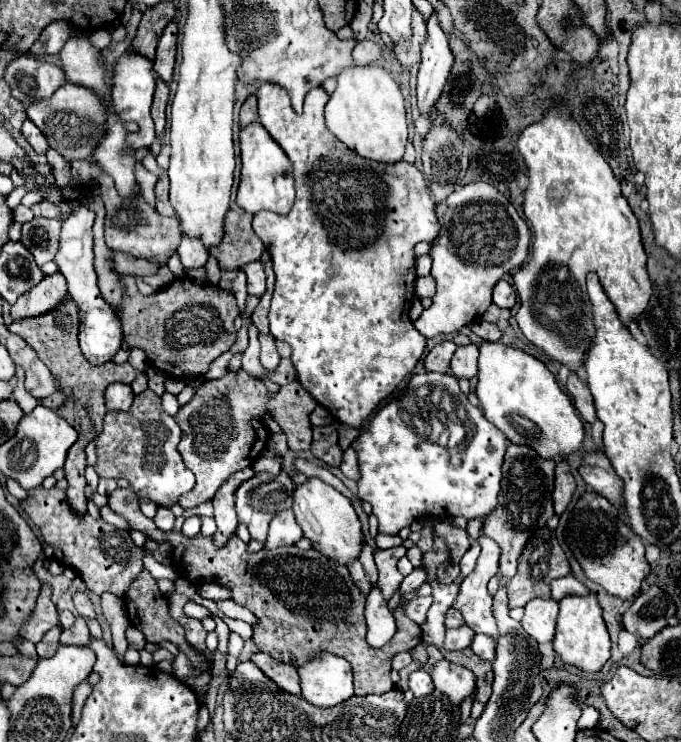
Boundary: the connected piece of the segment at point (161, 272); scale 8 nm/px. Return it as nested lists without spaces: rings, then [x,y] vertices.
[[[162,265],[158,271],[156,271],[156,275],[150,275],[150,277],[146,277],[144,279],[148,285],[152,285],[152,287],[166,287],[169,283],[175,281],[175,276],[172,274],[172,271],[166,265]]]

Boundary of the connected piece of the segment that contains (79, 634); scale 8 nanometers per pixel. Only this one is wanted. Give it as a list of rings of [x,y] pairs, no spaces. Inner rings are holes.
[[[76,617],[74,625],[62,631],[60,643],[64,643],[64,645],[76,645],[76,647],[82,647],[82,645],[88,645],[88,635],[90,635],[90,631],[88,631],[86,621],[84,621],[82,617]]]

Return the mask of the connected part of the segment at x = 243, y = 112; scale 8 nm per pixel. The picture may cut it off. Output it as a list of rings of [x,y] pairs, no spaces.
[[[248,97],[240,109],[240,127],[246,127],[250,123],[258,121],[258,109],[256,109],[256,97]]]

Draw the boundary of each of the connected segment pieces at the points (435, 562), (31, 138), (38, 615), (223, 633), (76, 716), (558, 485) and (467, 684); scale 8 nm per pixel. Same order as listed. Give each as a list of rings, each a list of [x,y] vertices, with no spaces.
[[[440,537],[433,538],[433,547],[430,551],[423,554],[422,568],[427,573],[427,581],[436,579],[437,568],[449,557],[448,547]]]
[[[30,119],[24,121],[24,125],[22,125],[22,133],[24,133],[26,141],[32,145],[32,149],[34,149],[36,153],[42,155],[42,153],[48,151],[48,141],[46,141],[46,137],[40,133],[40,129],[38,129]]]
[[[42,583],[38,603],[28,617],[28,623],[24,623],[20,627],[20,637],[28,639],[32,643],[38,643],[48,629],[58,625],[58,611],[56,611],[56,605],[52,603],[50,597],[52,597],[52,585]]]
[[[211,614],[211,617],[216,622],[216,633],[218,635],[218,647],[217,649],[224,654],[224,656],[227,658],[228,656],[228,639],[229,639],[229,633],[228,632],[228,626],[225,624],[225,622],[218,616]]]
[[[80,683],[76,689],[74,689],[74,707],[72,707],[72,721],[74,725],[80,721],[80,711],[82,711],[82,705],[86,701],[86,697],[92,693],[92,685],[90,683]]]
[[[560,461],[554,469],[556,473],[556,481],[554,481],[554,511],[560,515],[566,505],[572,501],[572,495],[574,495],[574,489],[576,489],[576,481],[574,477],[570,475],[570,467],[566,461]]]
[[[440,661],[432,671],[434,685],[440,693],[444,693],[454,705],[460,705],[466,697],[474,695],[476,677],[470,669],[464,669],[460,665]]]

